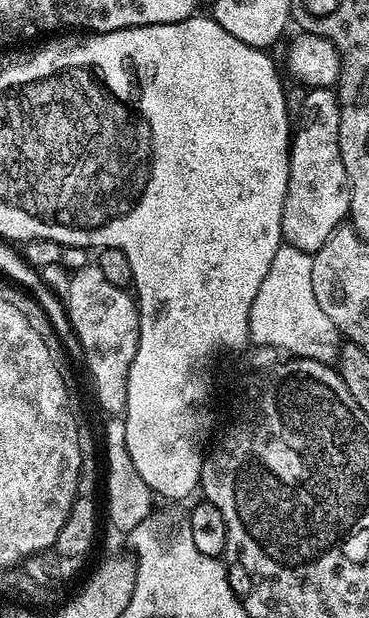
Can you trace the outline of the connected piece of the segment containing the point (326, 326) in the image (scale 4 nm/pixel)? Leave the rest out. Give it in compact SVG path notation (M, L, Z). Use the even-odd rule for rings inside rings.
M283 244L276 252L276 260L272 260L272 268L268 268L268 276L252 302L249 324L250 341L255 347L327 364L339 357L340 335L336 324L328 320L316 300L316 292L312 292L312 257L295 246Z

